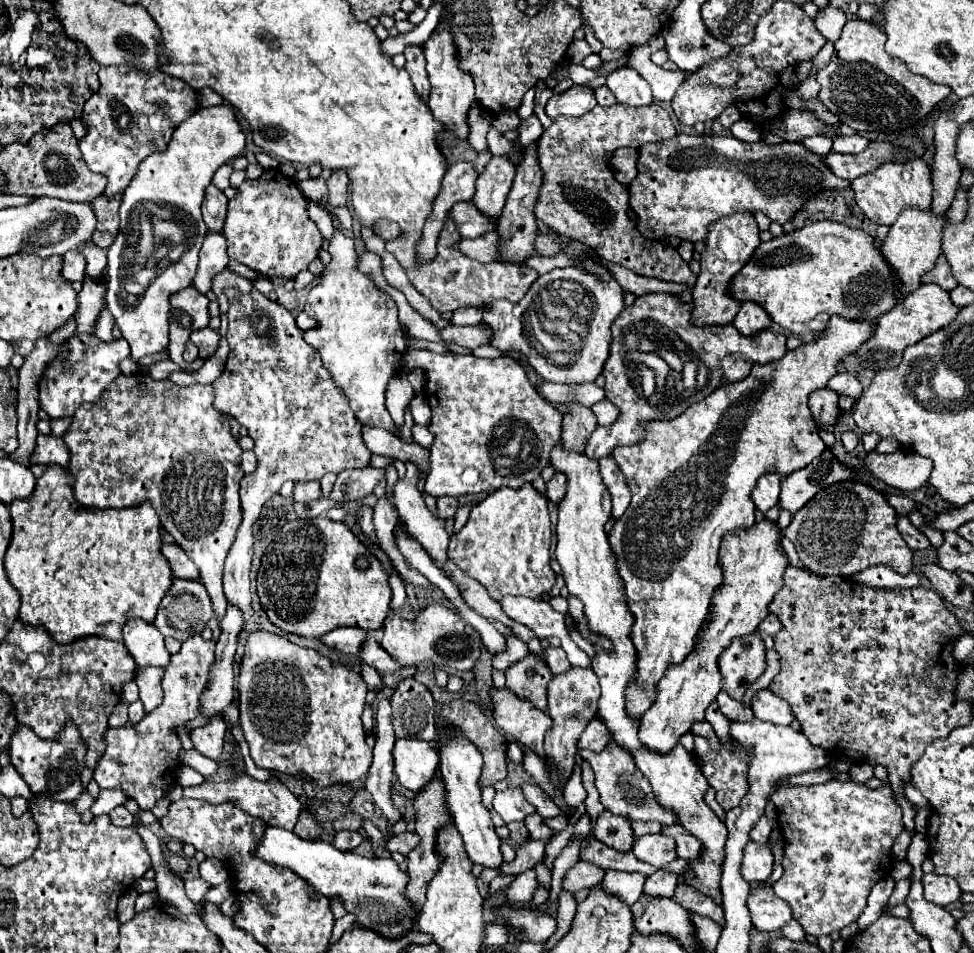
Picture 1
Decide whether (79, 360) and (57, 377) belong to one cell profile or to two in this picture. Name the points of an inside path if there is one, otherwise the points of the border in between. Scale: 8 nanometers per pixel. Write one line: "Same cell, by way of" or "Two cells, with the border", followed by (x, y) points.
Same cell, by way of (62, 378)

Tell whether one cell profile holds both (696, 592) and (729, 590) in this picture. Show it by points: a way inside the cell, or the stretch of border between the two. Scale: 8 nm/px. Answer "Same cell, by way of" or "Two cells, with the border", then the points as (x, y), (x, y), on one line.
Two cells, with the border (694, 647), (701, 633), (702, 625), (710, 617), (709, 608), (712, 602), (713, 590), (716, 590), (716, 587), (721, 584), (720, 551), (724, 536)

